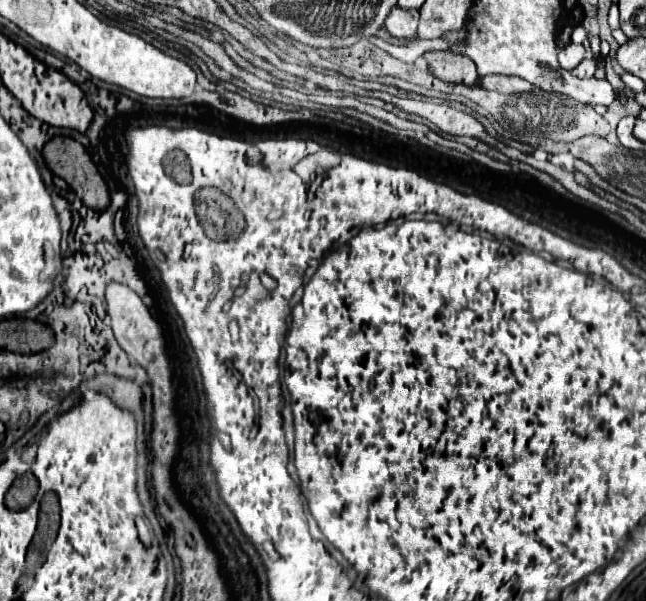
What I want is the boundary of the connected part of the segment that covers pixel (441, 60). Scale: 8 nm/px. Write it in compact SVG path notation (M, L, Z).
M431 50L431 52L425 52L423 58L429 66L429 72L439 80L453 82L453 84L467 84L467 86L477 84L479 76L477 76L475 64L463 54Z

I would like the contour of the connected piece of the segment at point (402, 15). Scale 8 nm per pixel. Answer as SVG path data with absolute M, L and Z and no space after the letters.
M397 6L387 16L385 28L395 38L411 40L417 36L417 22L419 22L419 10L403 10Z

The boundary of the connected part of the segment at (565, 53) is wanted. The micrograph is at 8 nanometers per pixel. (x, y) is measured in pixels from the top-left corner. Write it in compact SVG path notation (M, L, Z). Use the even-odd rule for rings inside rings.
M567 44L559 50L559 66L563 70L573 70L585 58L585 48L581 44Z

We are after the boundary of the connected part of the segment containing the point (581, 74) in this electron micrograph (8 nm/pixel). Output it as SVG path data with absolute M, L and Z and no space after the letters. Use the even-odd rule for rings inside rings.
M583 60L583 62L573 70L573 74L575 74L577 78L591 78L591 76L595 74L595 62L593 62L593 60Z

